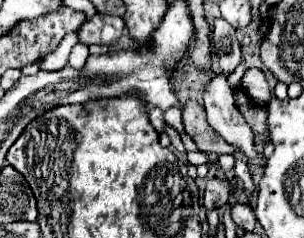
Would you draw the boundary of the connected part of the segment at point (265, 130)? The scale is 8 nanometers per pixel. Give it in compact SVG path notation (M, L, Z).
M239 90L235 102L237 102L239 112L249 122L249 126L255 134L255 140L261 142L261 144L267 144L271 140L269 138L269 124L267 124L267 106L255 106L249 100L249 96L245 96L245 90Z

